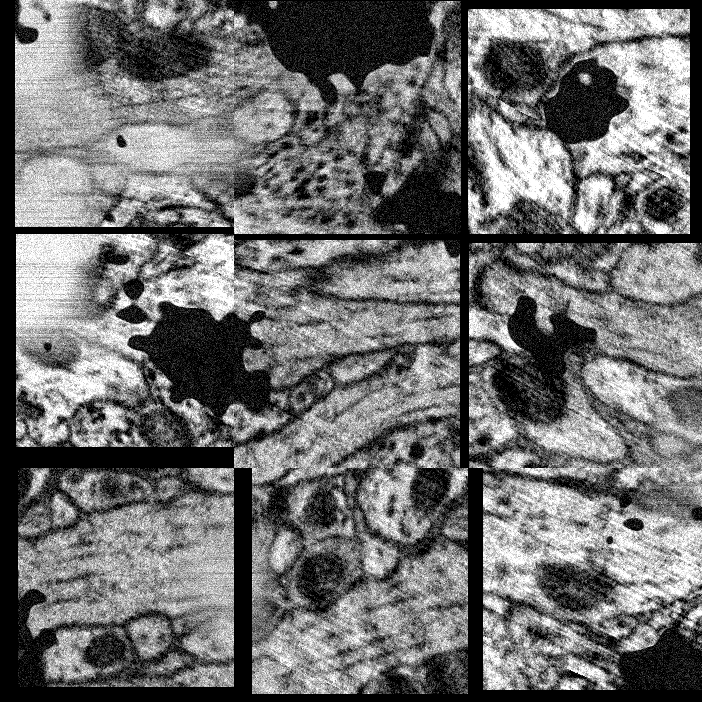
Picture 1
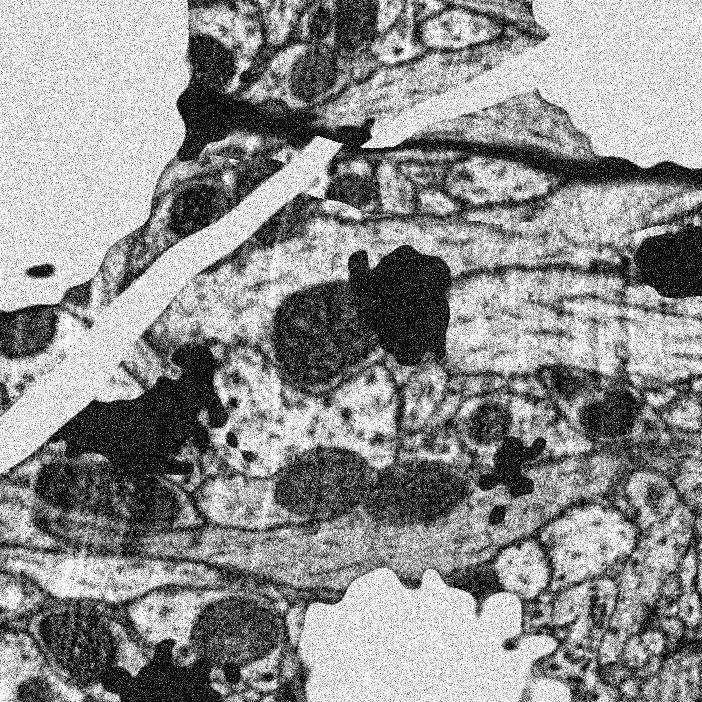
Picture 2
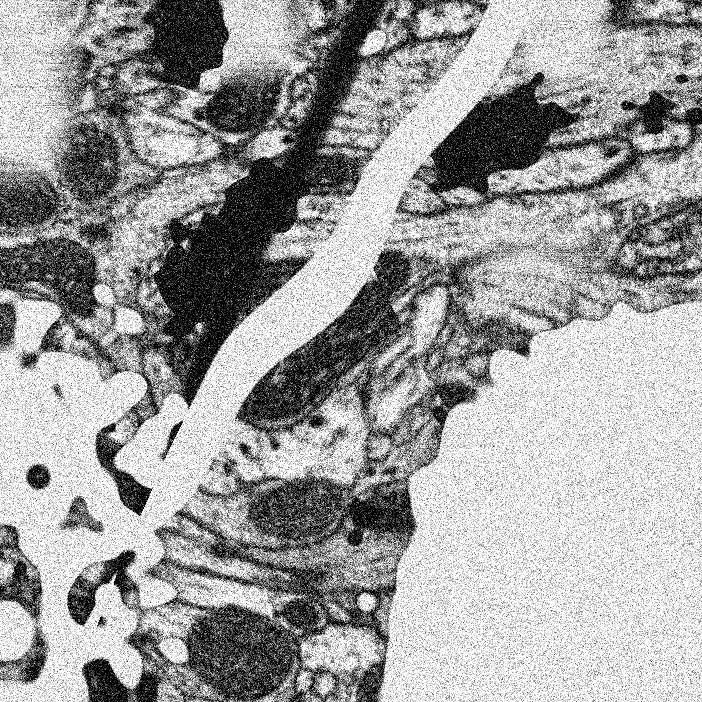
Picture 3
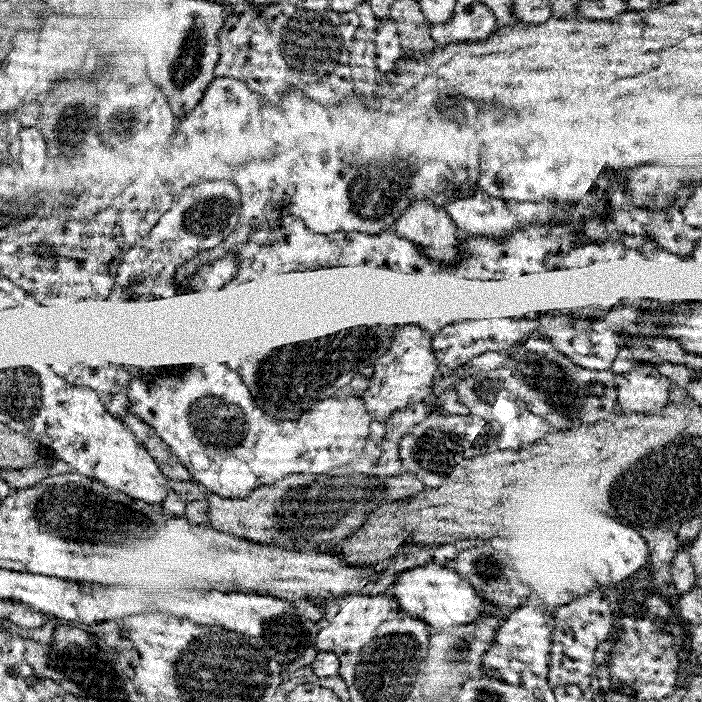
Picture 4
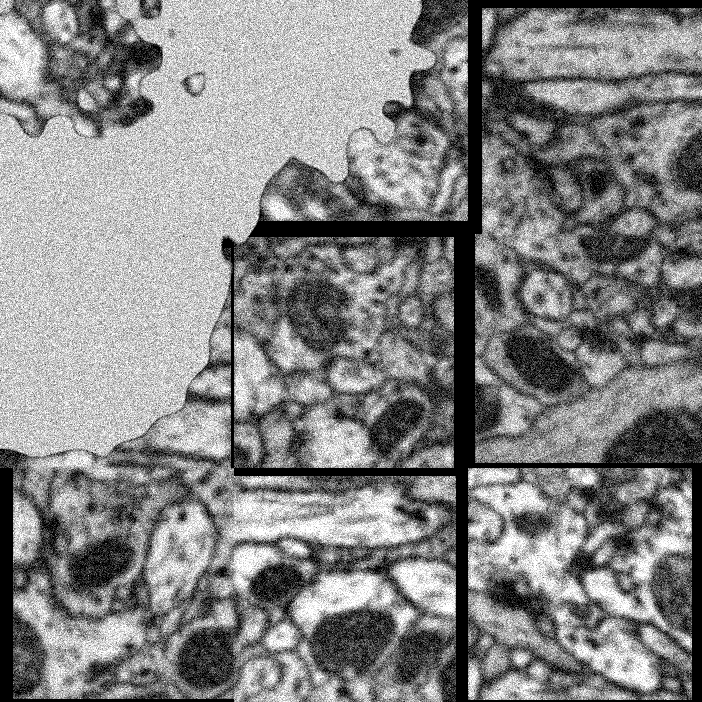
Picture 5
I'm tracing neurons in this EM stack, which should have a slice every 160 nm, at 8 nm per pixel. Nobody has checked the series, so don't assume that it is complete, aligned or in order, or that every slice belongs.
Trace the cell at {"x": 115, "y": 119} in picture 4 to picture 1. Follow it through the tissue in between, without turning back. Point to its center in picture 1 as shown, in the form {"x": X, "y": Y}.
{"x": 379, "y": 558}

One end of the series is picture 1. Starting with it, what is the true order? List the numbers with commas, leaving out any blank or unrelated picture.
1, 2, 3, 4, 5

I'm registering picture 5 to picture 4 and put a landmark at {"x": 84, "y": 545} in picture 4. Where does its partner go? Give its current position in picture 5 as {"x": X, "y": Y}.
{"x": 598, "y": 46}

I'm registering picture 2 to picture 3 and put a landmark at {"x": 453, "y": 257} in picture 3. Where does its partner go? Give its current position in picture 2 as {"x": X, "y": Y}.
{"x": 476, "y": 289}

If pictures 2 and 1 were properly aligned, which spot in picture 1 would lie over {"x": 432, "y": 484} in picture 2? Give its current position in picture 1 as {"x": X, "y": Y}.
{"x": 201, "y": 45}

